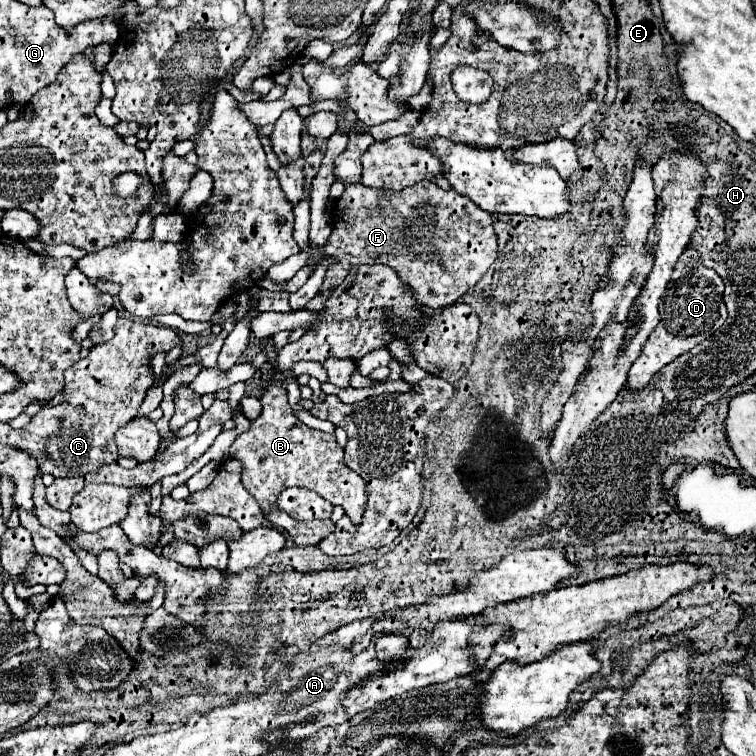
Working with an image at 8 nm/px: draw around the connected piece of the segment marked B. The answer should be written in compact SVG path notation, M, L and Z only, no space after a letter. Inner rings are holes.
M273 382L265 390L261 404L261 416L251 422L251 428L247 432L235 438L231 446L231 456L243 462L243 486L255 496L261 510L265 512L265 518L273 526L283 528L297 546L317 546L323 536L329 536L335 530L335 524L331 520L297 522L291 520L283 510L275 508L275 498L279 498L279 492L291 486L299 486L317 492L333 506L341 506L351 522L359 526L367 506L367 486L351 468L345 466L343 448L335 442L335 436L313 430L293 416L283 382Z

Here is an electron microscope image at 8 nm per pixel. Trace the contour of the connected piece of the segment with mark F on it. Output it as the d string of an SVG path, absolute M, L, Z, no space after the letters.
M429 180L385 196L361 182L349 184L335 202L331 224L333 232L323 252L325 256L335 256L335 262L327 268L319 294L337 288L347 274L347 266L375 262L395 268L403 284L415 292L419 304L437 310L455 304L497 258L491 214L477 208L467 196L455 190L441 190Z

